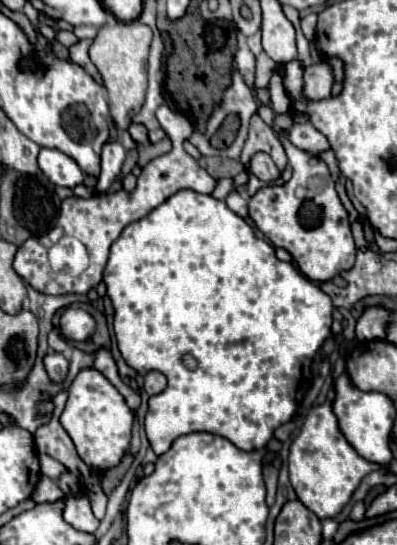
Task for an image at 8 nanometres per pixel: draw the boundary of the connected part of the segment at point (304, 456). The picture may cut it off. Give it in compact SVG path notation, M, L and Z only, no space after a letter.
M329 390L326 401L318 407L312 407L304 419L304 425L298 437L290 445L290 485L294 487L298 499L318 515L320 521L336 517L342 507L350 501L354 489L360 485L362 477L378 469L378 465L362 459L352 445L344 439L338 429L338 419L332 413L332 399L335 390Z

